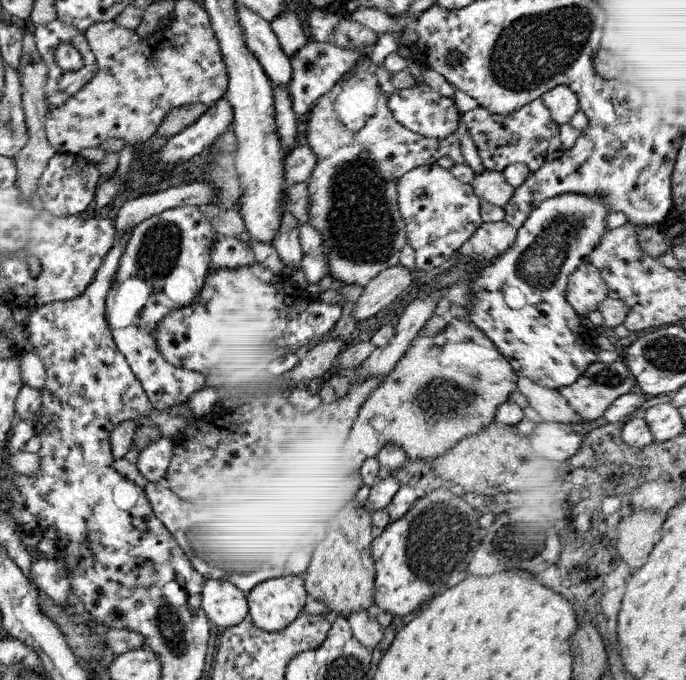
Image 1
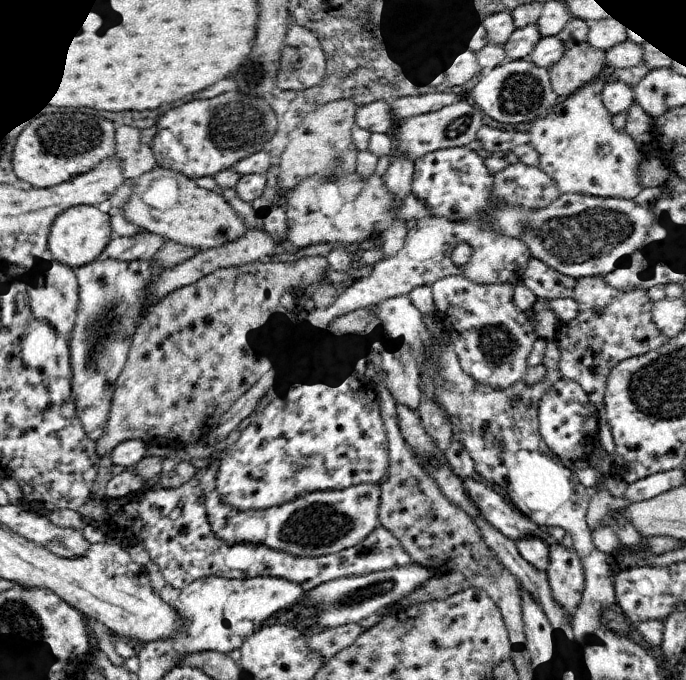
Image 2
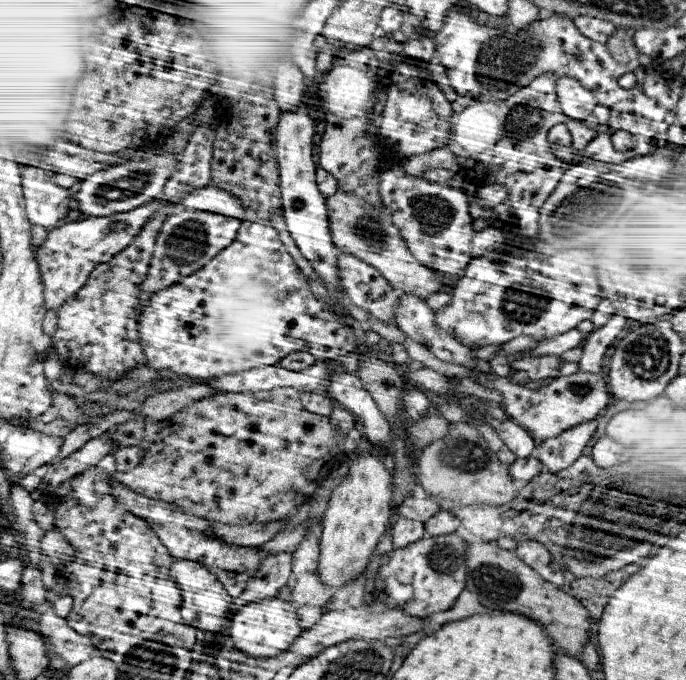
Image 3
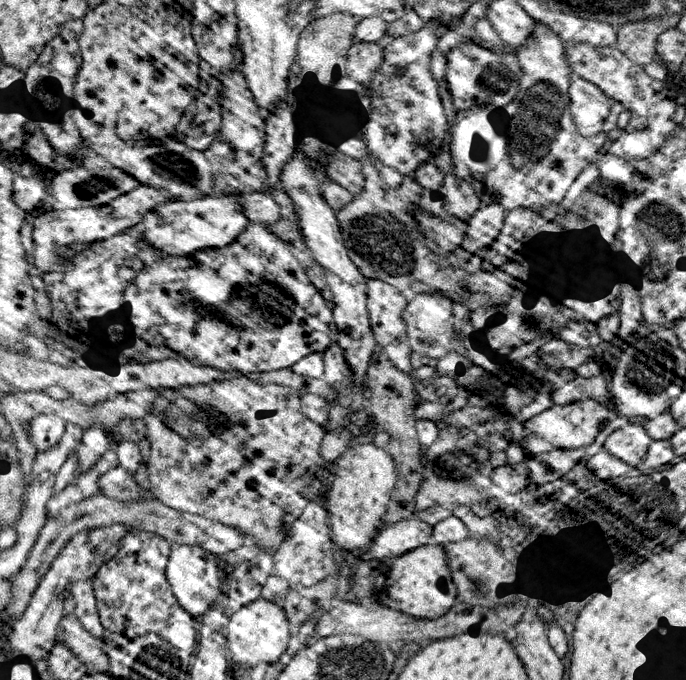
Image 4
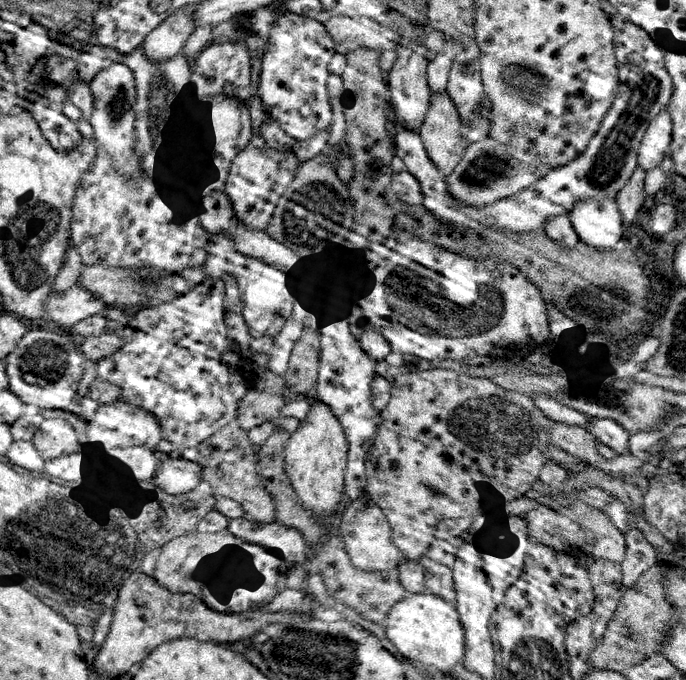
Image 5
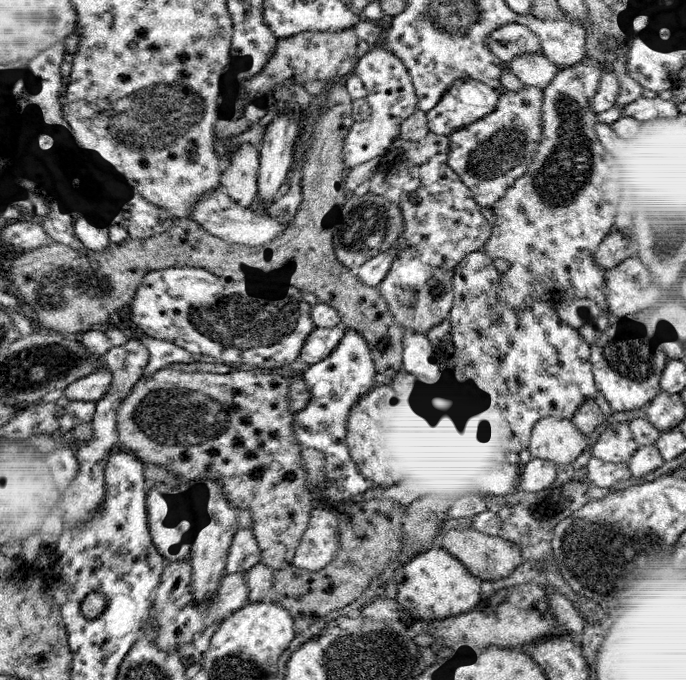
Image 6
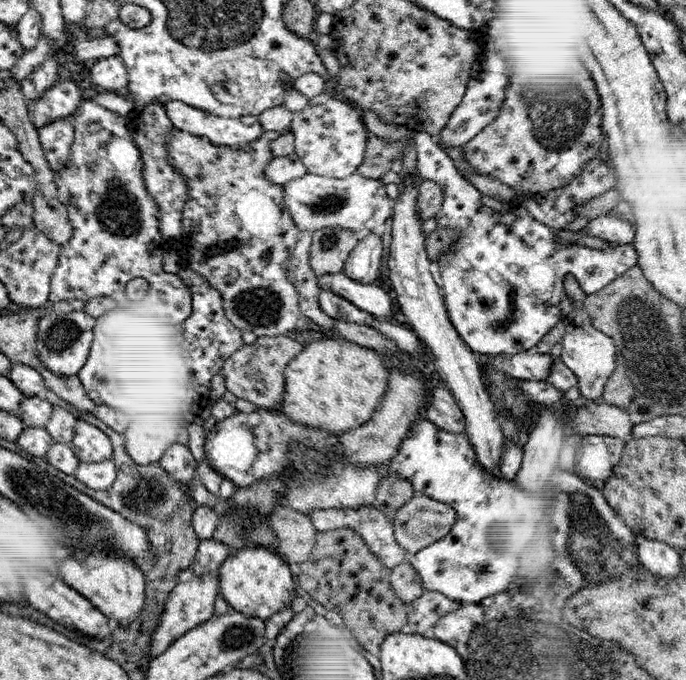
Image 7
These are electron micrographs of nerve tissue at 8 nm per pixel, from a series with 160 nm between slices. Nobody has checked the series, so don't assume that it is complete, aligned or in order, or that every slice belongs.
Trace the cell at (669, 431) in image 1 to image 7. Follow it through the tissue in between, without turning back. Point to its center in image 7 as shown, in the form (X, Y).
(88, 443)

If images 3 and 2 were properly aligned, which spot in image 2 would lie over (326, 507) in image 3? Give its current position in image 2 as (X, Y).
(201, 251)

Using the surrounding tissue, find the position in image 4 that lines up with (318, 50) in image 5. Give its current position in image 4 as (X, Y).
(372, 74)

